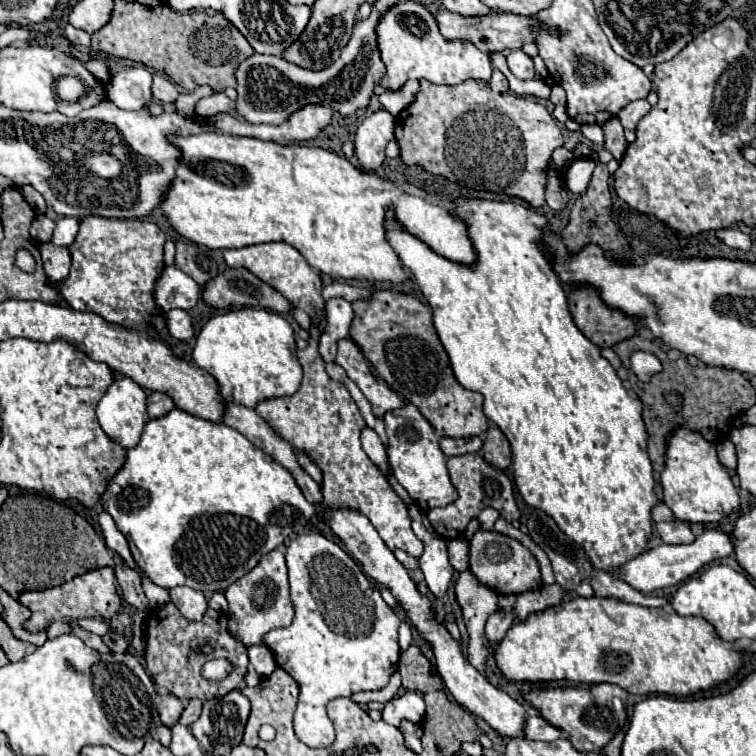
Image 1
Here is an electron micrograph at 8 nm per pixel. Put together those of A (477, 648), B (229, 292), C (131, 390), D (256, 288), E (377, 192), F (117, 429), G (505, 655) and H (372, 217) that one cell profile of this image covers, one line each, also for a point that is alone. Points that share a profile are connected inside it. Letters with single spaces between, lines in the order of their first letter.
A
B D
C F
E H
G

